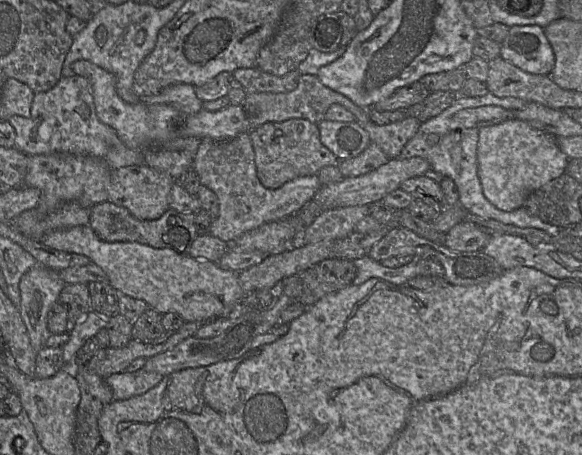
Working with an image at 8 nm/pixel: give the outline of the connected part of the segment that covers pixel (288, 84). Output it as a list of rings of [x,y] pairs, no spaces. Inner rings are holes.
[[[258,67],[240,68],[232,72],[233,79],[242,85],[247,94],[290,92],[297,87],[300,76],[298,69],[284,76],[272,75]]]

